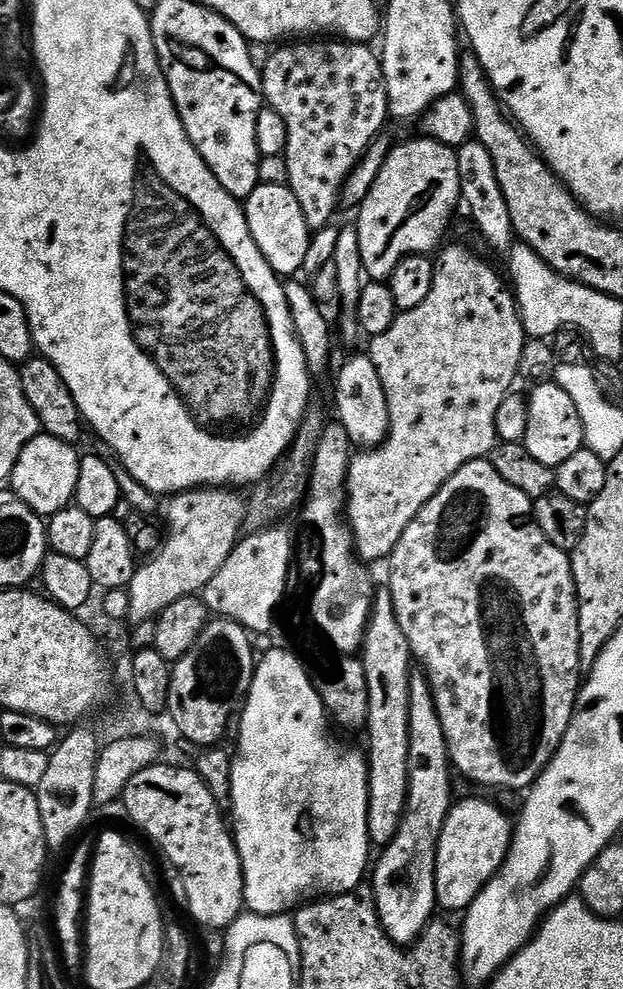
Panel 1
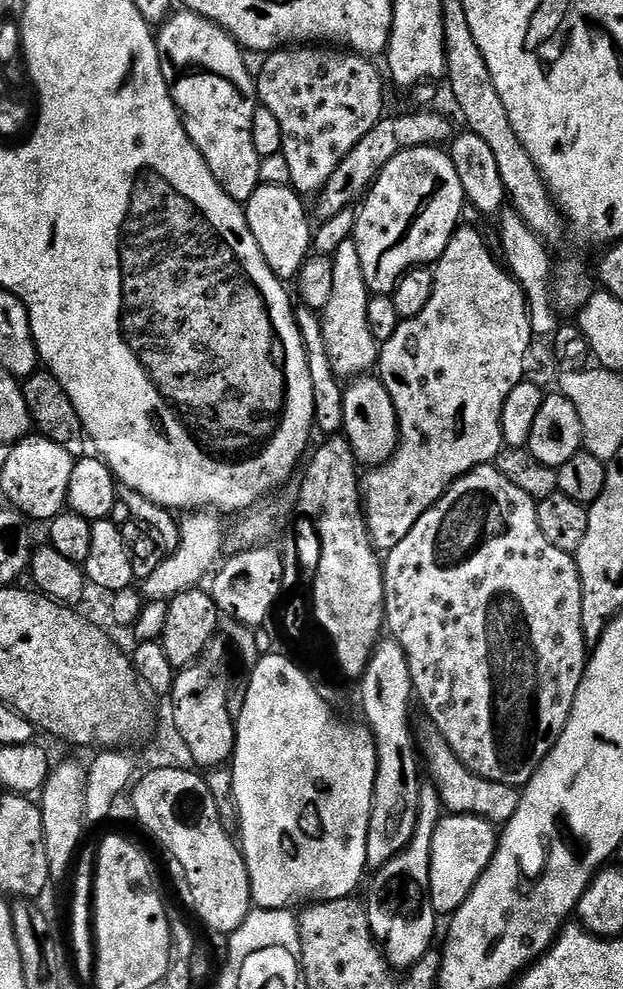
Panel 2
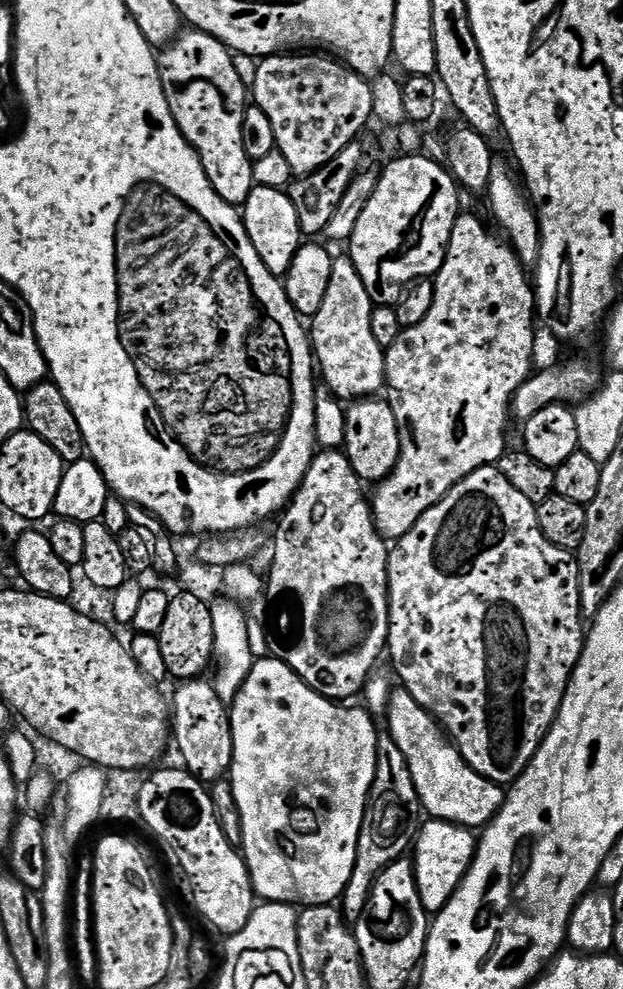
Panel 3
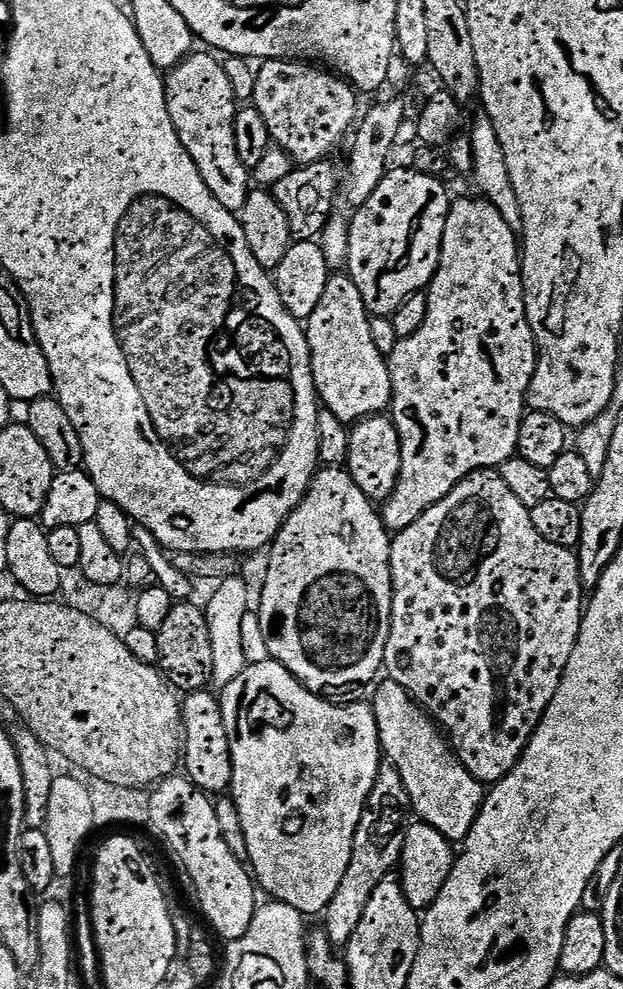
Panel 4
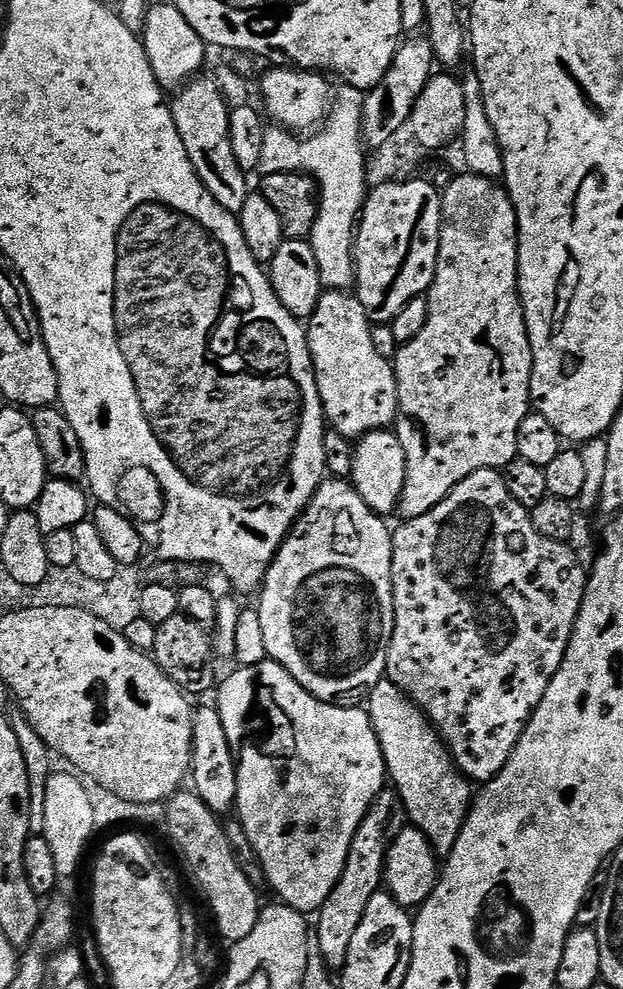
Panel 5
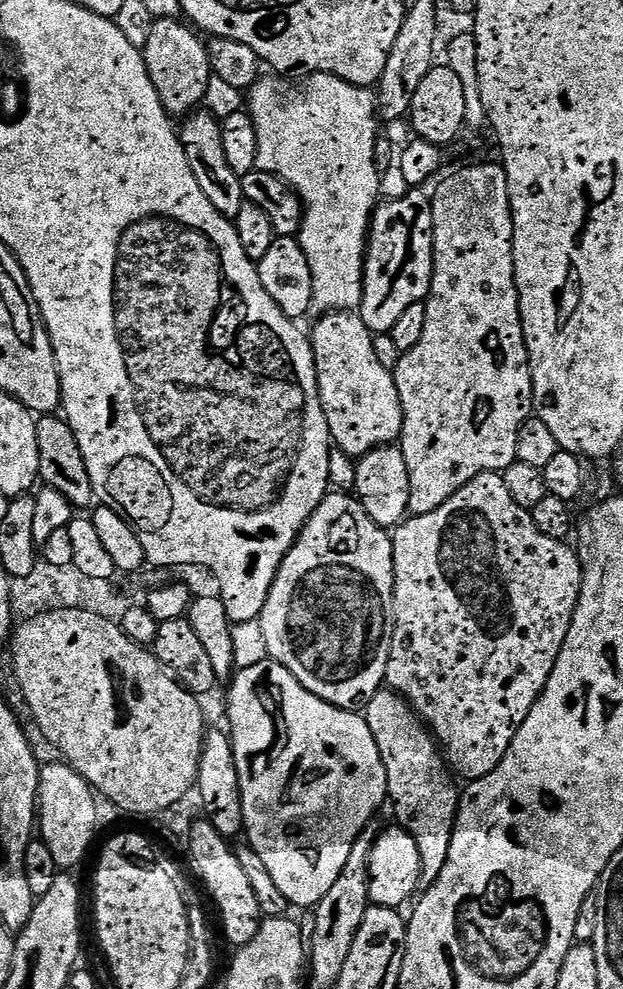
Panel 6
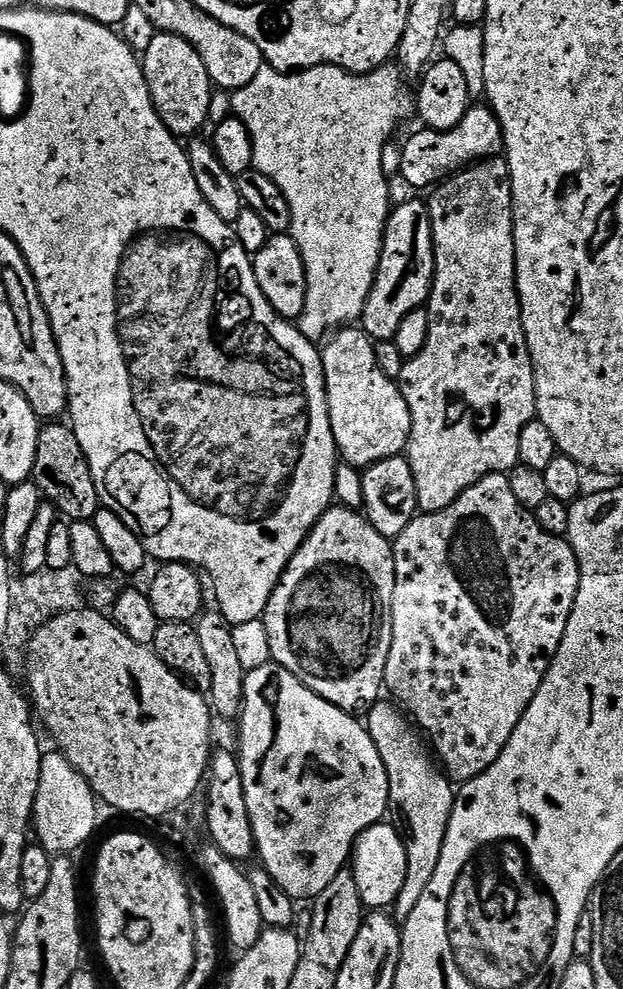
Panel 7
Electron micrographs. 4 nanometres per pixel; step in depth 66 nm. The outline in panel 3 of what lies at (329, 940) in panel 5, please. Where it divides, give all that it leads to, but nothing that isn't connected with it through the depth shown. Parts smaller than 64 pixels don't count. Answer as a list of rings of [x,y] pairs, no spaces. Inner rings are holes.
[[[387,734],[381,735],[376,742],[376,773],[368,795],[368,809],[364,811],[354,870],[350,874],[350,882],[346,882],[342,897],[342,911],[349,921],[359,921],[364,915],[372,888],[382,870],[401,859],[413,847],[421,816],[420,799],[414,778],[410,778],[410,766],[406,766],[406,758],[402,758],[402,750],[398,750],[394,738]]]

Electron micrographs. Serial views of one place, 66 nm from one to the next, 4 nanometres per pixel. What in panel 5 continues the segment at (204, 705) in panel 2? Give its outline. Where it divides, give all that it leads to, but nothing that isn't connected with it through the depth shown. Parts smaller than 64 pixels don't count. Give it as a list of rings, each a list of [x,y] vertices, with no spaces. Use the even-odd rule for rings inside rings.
[[[209,706],[209,708],[197,707],[192,717],[192,770],[190,773],[190,784],[196,795],[202,798],[202,802],[206,802],[209,810],[221,818],[227,817],[227,812],[236,804],[236,796],[239,797],[241,795],[240,772],[236,767],[236,755],[232,752],[230,738],[226,738],[226,726],[222,726],[220,709],[215,706]]]

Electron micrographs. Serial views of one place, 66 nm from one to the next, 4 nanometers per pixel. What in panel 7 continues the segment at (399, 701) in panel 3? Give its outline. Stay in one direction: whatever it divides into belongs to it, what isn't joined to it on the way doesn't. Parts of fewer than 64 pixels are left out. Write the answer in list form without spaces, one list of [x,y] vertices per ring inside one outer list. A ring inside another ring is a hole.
[[[381,698],[367,709],[367,716],[368,733],[386,766],[388,795],[394,808],[396,804],[401,818],[404,819],[403,827],[406,832],[406,827],[408,827],[409,832],[407,832],[406,840],[408,877],[406,886],[402,886],[402,894],[398,894],[394,905],[395,919],[403,922],[410,918],[410,914],[414,914],[414,906],[418,906],[426,886],[430,886],[430,878],[434,878],[434,872],[438,870],[438,860],[442,858],[446,830],[450,826],[452,808],[456,804],[457,793],[454,791],[453,781],[449,780],[442,771],[441,765],[437,763],[433,753],[426,747],[421,733],[414,727],[413,721],[395,703]]]

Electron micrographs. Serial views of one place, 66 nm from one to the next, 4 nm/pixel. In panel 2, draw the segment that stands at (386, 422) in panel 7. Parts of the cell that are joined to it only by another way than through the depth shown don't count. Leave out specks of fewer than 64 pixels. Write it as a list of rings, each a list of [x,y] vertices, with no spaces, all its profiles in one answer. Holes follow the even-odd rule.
[[[355,240],[342,242],[330,259],[334,266],[334,290],[330,290],[330,302],[322,310],[326,352],[337,377],[360,377],[373,371],[378,360],[378,341],[370,334],[370,324],[366,322],[370,293],[366,278],[362,278],[362,262],[358,259]]]

